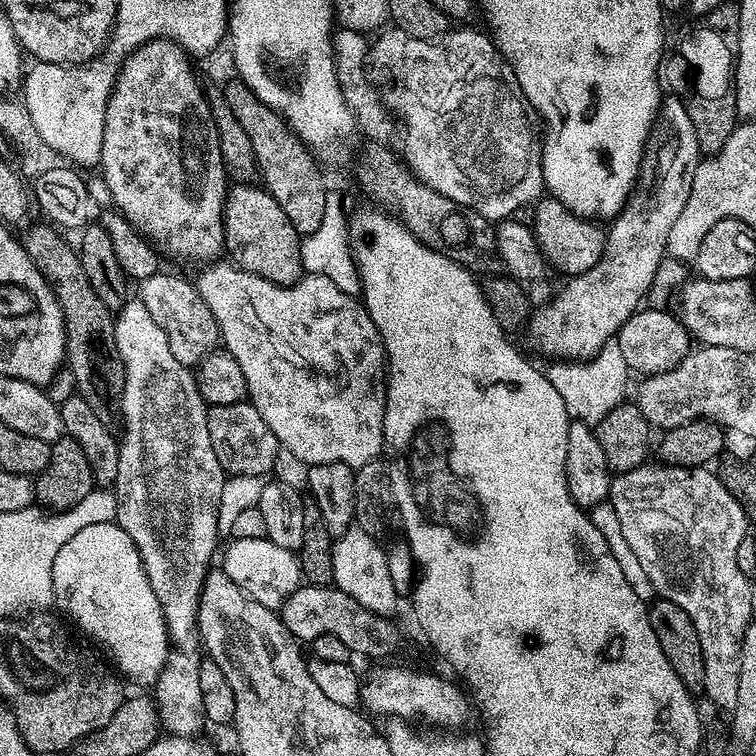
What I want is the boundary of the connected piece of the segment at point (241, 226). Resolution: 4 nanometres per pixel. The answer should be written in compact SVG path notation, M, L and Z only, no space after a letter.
M236 182L228 189L228 198L224 201L224 247L231 263L244 271L266 278L275 284L296 284L305 275L303 260L300 257L301 235L286 218L286 210L268 193L268 189L252 182Z

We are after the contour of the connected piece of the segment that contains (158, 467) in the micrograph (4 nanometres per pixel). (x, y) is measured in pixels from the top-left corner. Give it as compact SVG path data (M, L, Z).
M138 298L129 299L128 303L119 312L115 313L114 319L116 321L114 338L118 346L118 354L124 363L124 389L122 390L122 398L120 399L120 407L118 409L122 420L124 416L124 436L122 432L118 440L120 457L118 458L118 478L114 485L116 494L115 523L119 524L122 530L126 530L126 534L130 534L130 538L134 542L134 546L144 563L146 578L150 582L150 586L160 603L160 609L164 615L164 624L168 627L168 638L172 649L169 651L168 659L164 662L164 669L161 670L160 677L157 678L154 685L154 691L156 691L154 703L160 715L161 729L169 736L190 736L196 738L203 733L200 731L206 728L204 711L202 710L202 689L198 686L198 666L202 659L198 606L200 605L200 592L204 588L204 579L210 574L208 563L211 562L212 555L216 552L216 539L221 535L218 530L218 510L220 509L220 499L224 493L226 473L223 466L218 462L218 454L214 454L214 450L210 446L210 430L208 429L209 405L205 404L202 394L196 385L195 375L190 371L189 365L178 362L178 358L174 358L174 350L170 350L170 342L166 338L162 326L158 326L154 322L154 318L150 318L150 310L146 310L146 306Z

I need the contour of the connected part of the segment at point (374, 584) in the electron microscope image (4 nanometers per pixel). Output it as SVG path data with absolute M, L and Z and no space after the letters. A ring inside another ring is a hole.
M355 526L346 530L346 534L335 537L332 545L334 554L334 578L332 584L342 589L358 606L374 616L391 617L396 608L398 593L394 582L390 579L390 566L388 565L388 553L382 547L381 541L375 536L366 534L366 530Z

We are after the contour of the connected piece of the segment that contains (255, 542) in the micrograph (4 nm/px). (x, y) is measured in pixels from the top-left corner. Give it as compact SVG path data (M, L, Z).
M267 538L229 539L227 543L228 549L224 552L223 575L228 576L230 582L234 582L234 586L241 588L254 602L258 602L267 608L278 610L286 602L286 598L290 598L290 594L294 594L294 590L301 587L302 573L300 570L300 561L293 549L278 546Z

